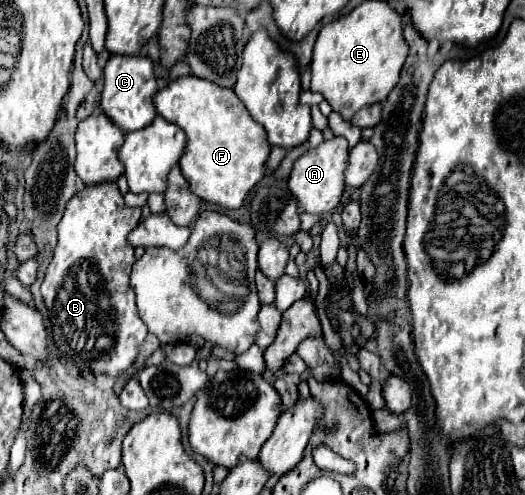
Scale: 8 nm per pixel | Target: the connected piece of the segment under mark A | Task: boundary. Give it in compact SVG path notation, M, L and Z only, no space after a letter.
M334 137L332 141L324 141L316 149L304 151L292 165L288 177L288 189L296 197L300 209L310 215L330 213L344 193L344 169L348 163L348 143L344 137Z

